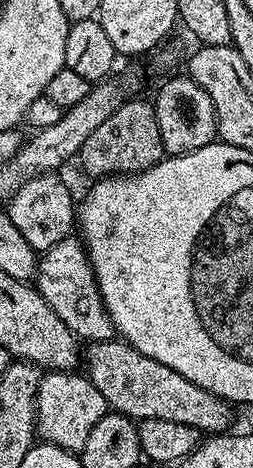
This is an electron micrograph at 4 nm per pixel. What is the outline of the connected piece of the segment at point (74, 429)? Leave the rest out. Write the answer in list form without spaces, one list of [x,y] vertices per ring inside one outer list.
[[[68,370],[42,373],[37,389],[36,433],[44,441],[64,450],[80,452],[83,444],[87,444],[87,436],[91,436],[91,428],[95,428],[95,424],[99,424],[108,413],[110,409],[107,400],[103,400],[103,392],[99,392],[84,373]]]

